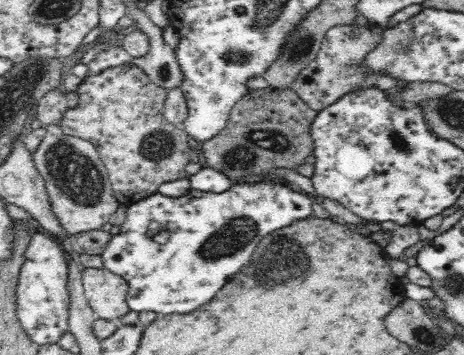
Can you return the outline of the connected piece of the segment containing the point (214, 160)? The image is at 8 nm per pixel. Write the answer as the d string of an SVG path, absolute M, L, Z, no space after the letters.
M292 88L254 89L231 109L224 129L202 142L206 167L222 172L234 184L260 183L278 169L294 171L315 150L311 127L316 115Z

